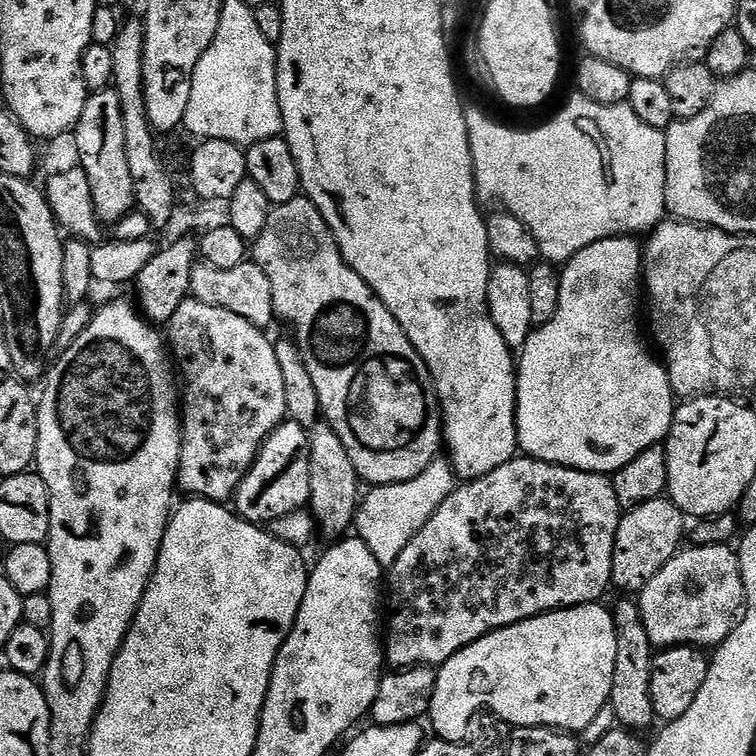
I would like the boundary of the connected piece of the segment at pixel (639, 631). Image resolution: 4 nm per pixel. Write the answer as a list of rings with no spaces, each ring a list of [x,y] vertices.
[[[620,598],[616,605],[611,605],[614,634],[618,638],[618,655],[614,657],[614,682],[610,712],[616,715],[615,723],[629,730],[641,730],[654,724],[654,713],[650,702],[650,674],[654,649],[650,634],[642,622],[639,603],[632,598]]]

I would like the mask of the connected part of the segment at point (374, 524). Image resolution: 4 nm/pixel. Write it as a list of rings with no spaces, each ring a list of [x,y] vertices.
[[[437,458],[418,474],[418,478],[410,478],[401,484],[377,484],[363,493],[358,505],[354,521],[355,535],[366,546],[370,546],[370,554],[378,558],[382,566],[390,566],[406,550],[410,538],[430,522],[430,518],[450,498],[450,494],[458,487],[458,477],[452,471],[447,459]]]

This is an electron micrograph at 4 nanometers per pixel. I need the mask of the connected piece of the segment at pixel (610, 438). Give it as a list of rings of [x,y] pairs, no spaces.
[[[616,236],[612,240],[594,242],[594,246],[586,246],[586,250],[582,250],[573,260],[563,265],[560,272],[558,310],[554,318],[532,331],[524,347],[519,349],[516,374],[516,439],[519,451],[525,457],[561,464],[563,468],[577,468],[583,472],[611,474],[626,466],[626,462],[634,462],[634,458],[638,458],[642,450],[667,441],[678,404],[674,399],[667,367],[648,353],[648,348],[640,337],[640,320],[636,317],[636,295],[639,292],[641,295],[642,292],[642,244],[636,240],[639,239],[632,236]]]

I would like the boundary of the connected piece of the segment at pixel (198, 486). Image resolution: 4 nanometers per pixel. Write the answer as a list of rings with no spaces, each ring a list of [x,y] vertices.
[[[195,298],[184,300],[166,325],[166,340],[182,381],[180,461],[176,482],[179,491],[185,492],[185,497],[213,500],[216,504],[231,501],[242,478],[256,461],[260,447],[288,415],[286,389],[282,382],[282,369],[278,367],[276,346],[264,335],[265,329],[256,328],[246,322],[246,318],[238,318],[238,314],[230,314],[230,310],[210,306]]]

